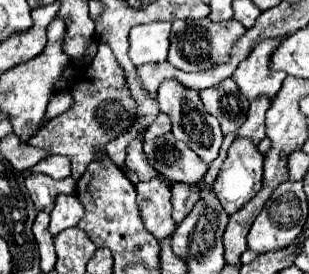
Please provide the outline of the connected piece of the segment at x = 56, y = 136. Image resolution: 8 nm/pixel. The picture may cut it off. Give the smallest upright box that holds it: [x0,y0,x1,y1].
[29,44,135,180]

